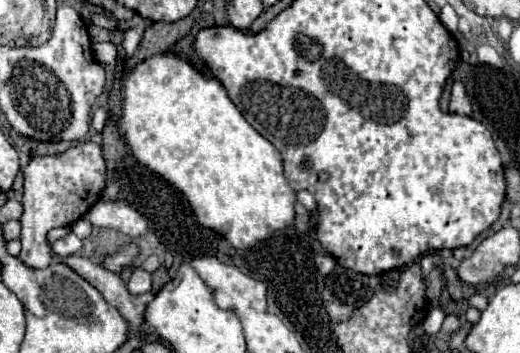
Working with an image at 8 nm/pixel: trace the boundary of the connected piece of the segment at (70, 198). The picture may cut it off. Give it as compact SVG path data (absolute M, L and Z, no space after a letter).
M90 140L68 148L56 156L32 154L24 168L24 196L22 196L22 250L18 258L28 268L46 268L52 262L52 248L46 242L46 234L58 226L72 226L76 218L84 216L90 206L100 200L100 192L106 186L106 164L100 144Z

